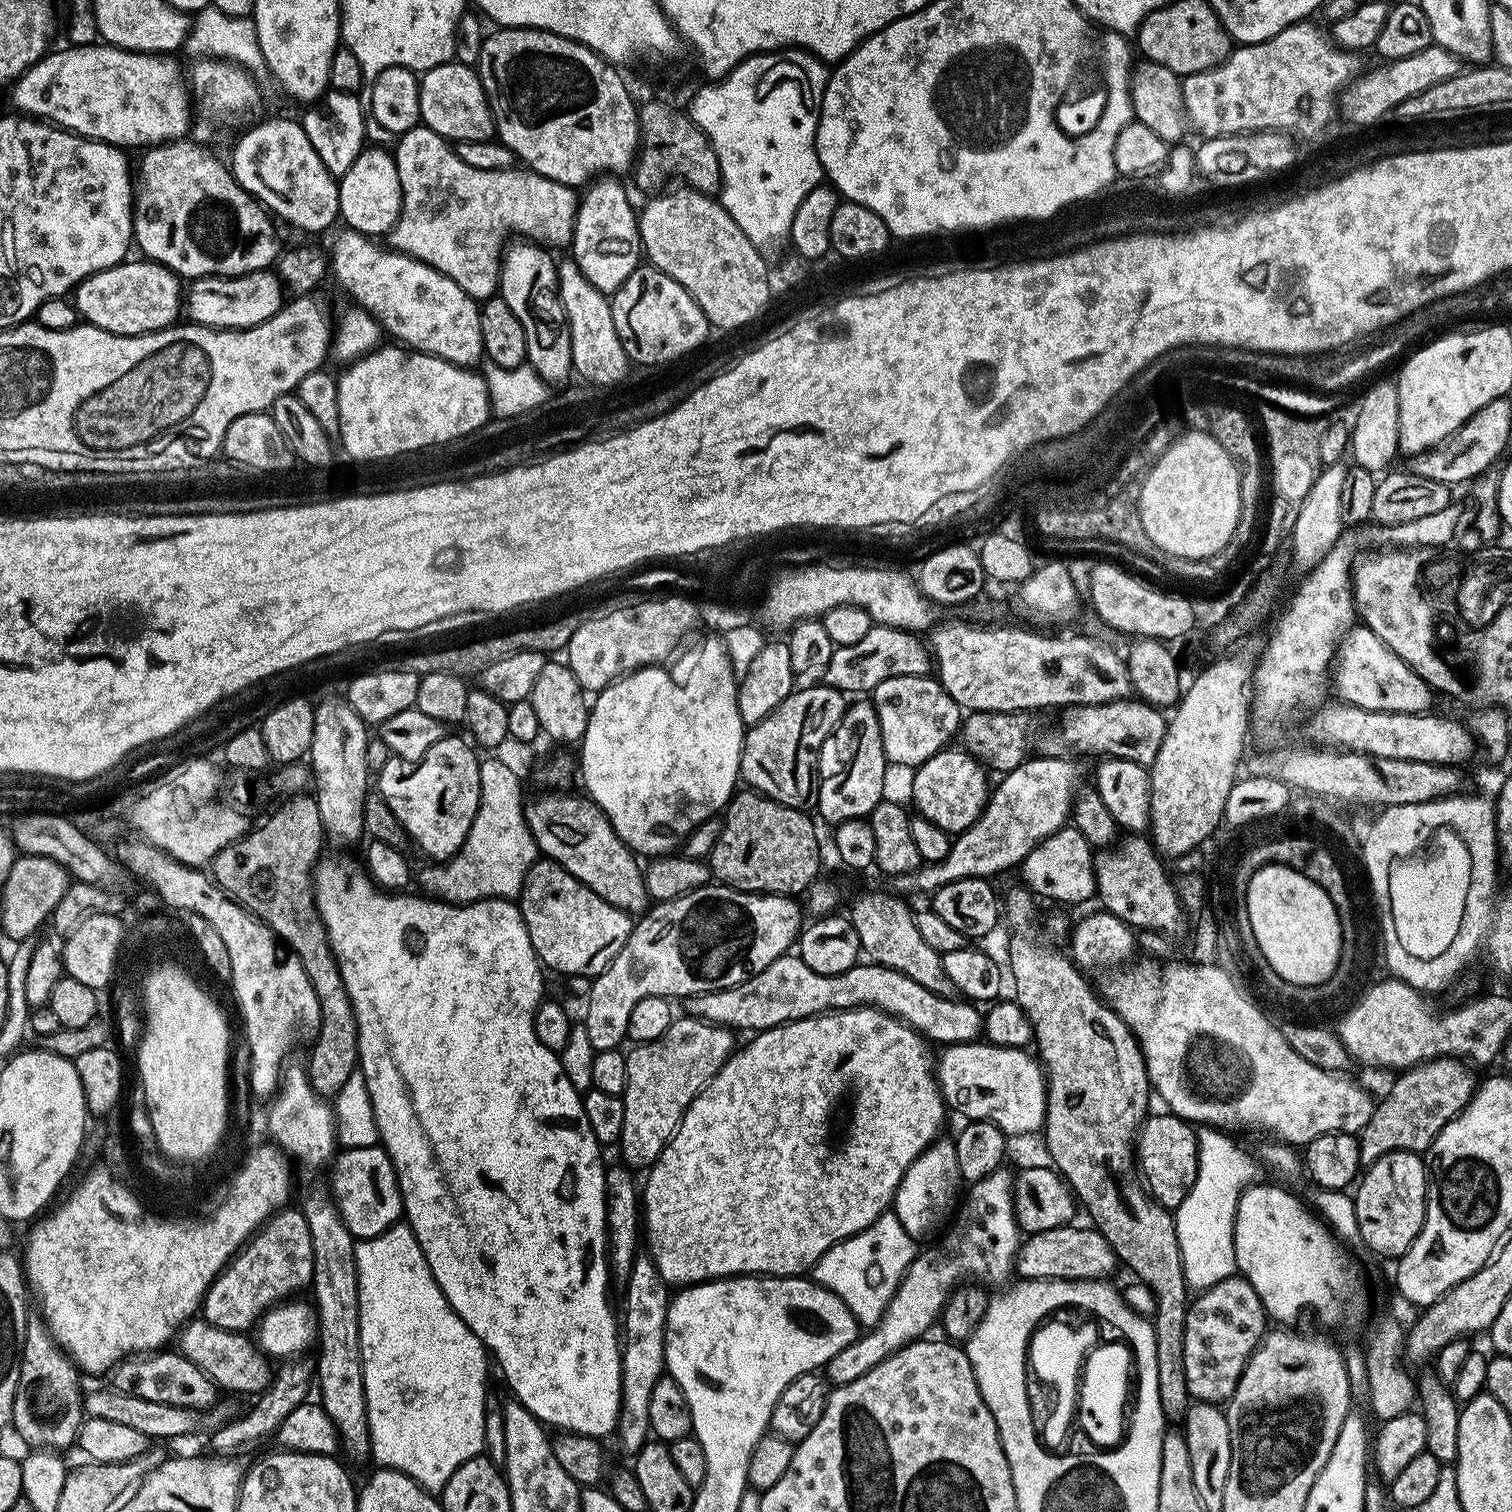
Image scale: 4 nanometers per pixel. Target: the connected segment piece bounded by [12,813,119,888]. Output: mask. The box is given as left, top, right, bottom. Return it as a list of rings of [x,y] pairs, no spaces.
[[[31,813],[20,824],[20,828],[13,829],[13,840],[17,849],[23,855],[50,857],[67,868],[69,875],[77,882],[89,886],[104,888],[113,887],[118,878],[119,867],[115,859],[102,850],[103,845],[93,837],[86,835],[72,822],[69,817],[51,813]]]

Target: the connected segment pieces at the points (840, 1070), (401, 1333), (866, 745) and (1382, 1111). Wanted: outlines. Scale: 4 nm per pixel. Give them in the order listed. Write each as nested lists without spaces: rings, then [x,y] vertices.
[[[847,1008],[841,1012],[824,1012],[821,1016],[792,1020],[789,1024],[779,1024],[776,1028],[765,1028],[764,1031],[755,1033],[751,1039],[752,1041],[745,1048],[737,1047],[733,1051],[727,1062],[718,1070],[716,1077],[696,1095],[694,1102],[690,1102],[690,1106],[685,1110],[683,1118],[680,1119],[680,1125],[676,1128],[676,1133],[672,1135],[670,1142],[664,1147],[656,1163],[647,1169],[648,1181],[645,1184],[643,1181],[642,1184],[642,1236],[646,1241],[646,1252],[658,1266],[658,1274],[662,1274],[662,1278],[669,1286],[704,1284],[708,1280],[723,1280],[726,1276],[747,1276],[749,1274],[759,1274],[761,1277],[803,1277],[822,1258],[822,1254],[826,1254],[826,1250],[830,1250],[838,1242],[866,1230],[878,1217],[883,1216],[885,1212],[893,1207],[896,1191],[907,1172],[907,1168],[922,1155],[925,1148],[935,1143],[941,1135],[940,1127],[944,1124],[946,1105],[940,1097],[940,1088],[936,1085],[934,1056],[933,1053],[928,1053],[928,1048],[930,1049],[929,1041],[923,1039],[920,1033],[915,1032],[910,1025],[904,1024],[895,1016],[880,1012],[876,1008]]]
[[[408,1223],[394,1224],[369,1240],[356,1240],[356,1274],[371,1459],[377,1460],[379,1467],[393,1468],[414,1478],[427,1492],[443,1493],[454,1470],[485,1451],[484,1387],[488,1384],[490,1360],[484,1343],[450,1306]]]
[[[860,698],[857,704],[849,703],[842,721],[843,727],[848,727],[856,735],[856,749],[852,752],[852,761],[845,772],[836,772],[819,781],[816,790],[815,811],[820,811],[820,816],[829,826],[835,826],[847,820],[863,820],[871,816],[874,806],[885,799],[884,792],[884,747],[882,734],[878,726],[876,705],[867,699]]]
[[[1439,1056],[1425,1064],[1403,1069],[1384,1097],[1372,1109],[1370,1122],[1358,1134],[1360,1163],[1367,1166],[1387,1152],[1427,1153],[1434,1138],[1472,1101],[1478,1087],[1478,1076],[1463,1059]]]

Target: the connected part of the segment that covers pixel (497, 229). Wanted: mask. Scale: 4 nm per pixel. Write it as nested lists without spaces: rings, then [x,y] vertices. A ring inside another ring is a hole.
[[[423,126],[399,133],[397,140],[400,141],[394,147],[394,155],[402,190],[402,206],[390,233],[391,247],[446,274],[446,278],[458,282],[458,286],[462,286],[462,290],[466,290],[466,294],[476,301],[483,302],[497,295],[500,261],[511,232],[552,250],[567,249],[571,245],[578,203],[577,189],[520,166],[498,170],[478,170],[478,166],[466,166],[449,141]]]

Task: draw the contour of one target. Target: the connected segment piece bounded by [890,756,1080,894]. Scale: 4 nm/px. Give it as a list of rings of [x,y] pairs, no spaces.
[[[1040,756],[1035,759],[1027,758],[1016,769],[1011,769],[999,777],[1000,785],[997,788],[995,785],[991,789],[984,813],[965,832],[959,833],[953,839],[946,858],[925,863],[916,869],[914,875],[891,877],[890,884],[893,884],[891,887],[897,893],[908,894],[904,892],[910,891],[916,884],[918,891],[931,894],[937,892],[942,886],[946,886],[950,882],[958,882],[962,878],[993,878],[992,876],[1014,867],[1015,864],[1016,867],[1023,865],[1030,850],[1034,850],[1034,846],[1038,846],[1047,836],[1054,834],[1069,823],[1068,815],[1072,812],[1076,783],[1080,780],[1080,772],[1076,769],[1077,761],[1075,759],[1059,756]]]

